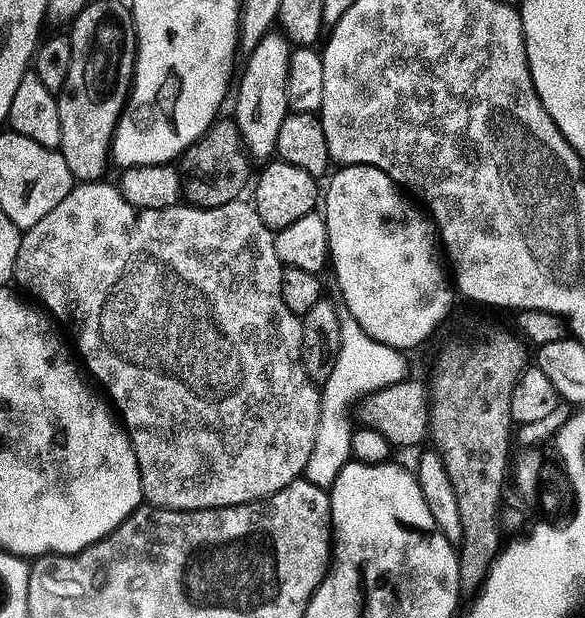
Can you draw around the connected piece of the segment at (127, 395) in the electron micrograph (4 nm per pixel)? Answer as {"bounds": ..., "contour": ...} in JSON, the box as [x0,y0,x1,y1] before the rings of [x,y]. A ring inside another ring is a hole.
{"bounds":[16,180,323,510],"contour":[[[102,180],[74,185],[67,200],[63,200],[63,204],[59,204],[51,216],[39,220],[35,228],[24,231],[16,285],[26,295],[34,294],[38,298],[36,301],[62,327],[70,326],[73,329],[73,334],[77,337],[76,353],[79,358],[81,353],[80,361],[84,369],[92,375],[95,382],[97,377],[98,387],[105,386],[104,393],[108,401],[115,407],[120,421],[129,432],[141,469],[143,498],[148,505],[162,506],[165,510],[220,510],[274,498],[304,475],[321,431],[323,409],[322,387],[309,379],[307,368],[303,364],[303,321],[283,302],[286,267],[279,260],[279,252],[275,252],[274,231],[263,224],[255,206],[248,201],[245,203],[245,200],[210,210],[201,210],[188,204],[167,207],[163,211],[137,210],[124,198],[116,185],[108,186],[107,183],[108,181]],[[121,358],[173,358],[173,378],[161,378],[161,374],[137,370],[137,366],[129,366],[129,362],[121,362]],[[181,382],[205,382],[205,394],[209,394],[209,402],[193,398],[193,394],[189,394]]]}

